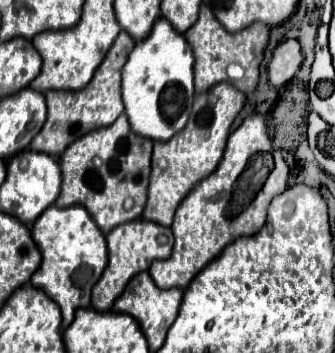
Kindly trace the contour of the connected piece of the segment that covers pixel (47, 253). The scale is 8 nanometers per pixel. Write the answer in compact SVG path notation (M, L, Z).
M49 206L33 224L31 228L31 236L41 252L41 266L37 268L37 272L31 276L31 284L39 290L43 290L53 302L59 304L61 314L63 314L63 322L61 326L67 328L73 322L75 310L79 308L89 308L91 306L91 288L95 286L95 282L101 278L105 264L107 264L107 242L105 242L105 234L99 230L99 226L95 224L95 220L89 216L89 212L81 206L69 206L69 208L57 208L57 206Z

